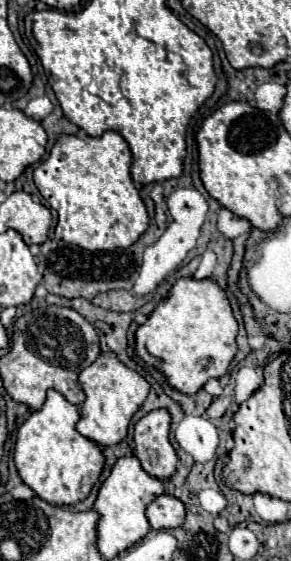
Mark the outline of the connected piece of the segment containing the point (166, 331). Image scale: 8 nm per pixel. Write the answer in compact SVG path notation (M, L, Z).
M178 279L168 297L150 313L148 321L138 327L134 353L146 365L164 373L170 387L194 395L210 379L220 379L228 371L228 365L238 351L236 331L238 323L232 315L230 303L212 279Z

